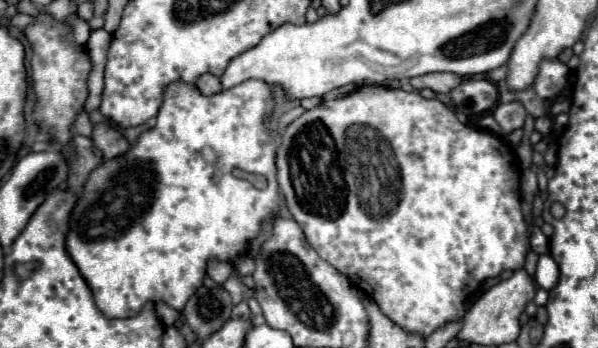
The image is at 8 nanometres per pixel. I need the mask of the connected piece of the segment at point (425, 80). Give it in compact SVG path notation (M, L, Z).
M423 74L423 76L417 76L417 78L411 78L411 86L415 88L431 88L439 94L447 94L451 92L457 84L461 84L461 76L457 74Z

